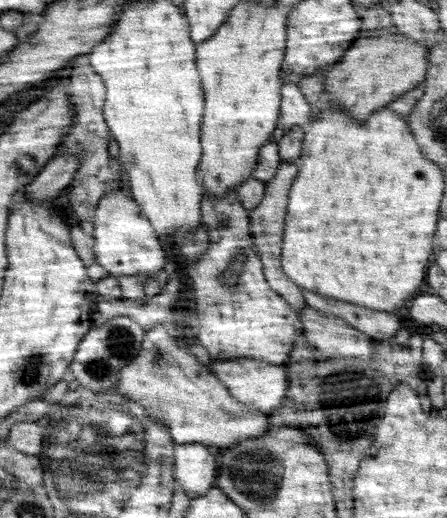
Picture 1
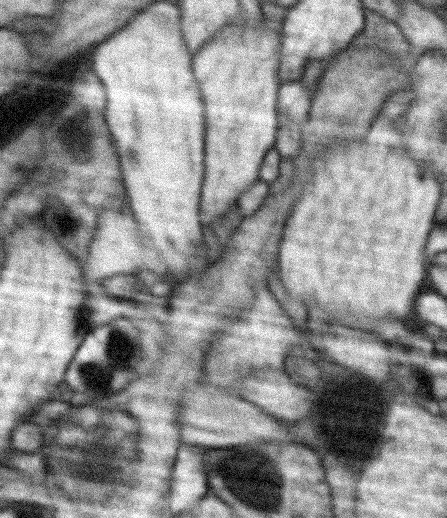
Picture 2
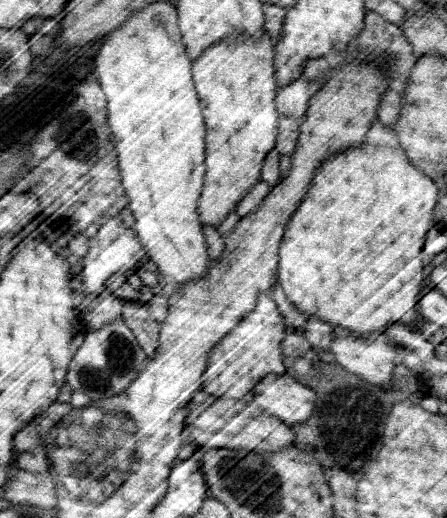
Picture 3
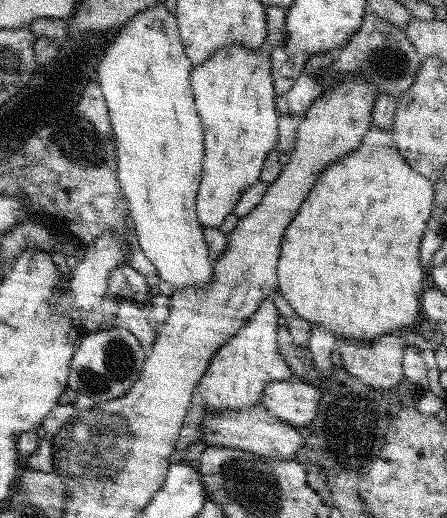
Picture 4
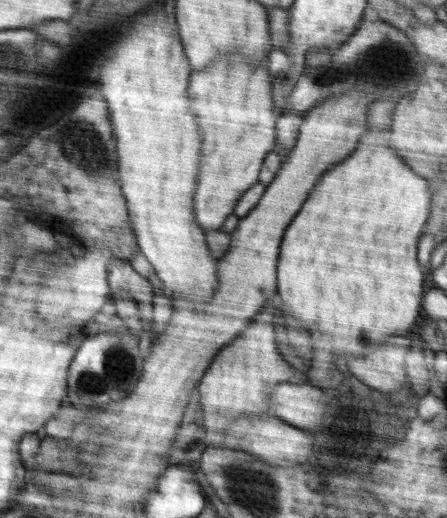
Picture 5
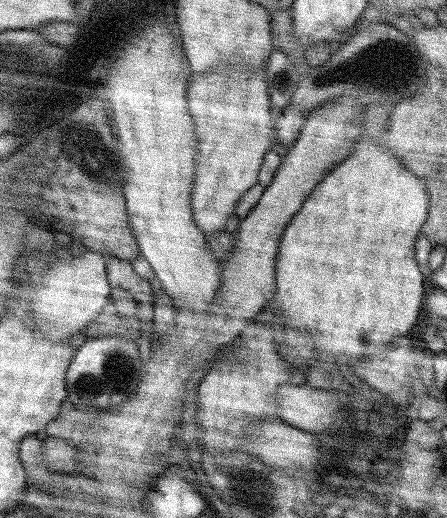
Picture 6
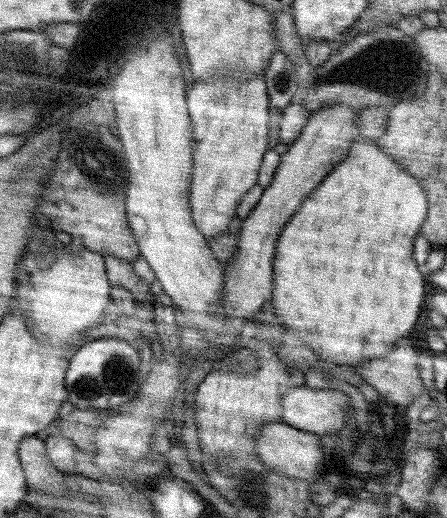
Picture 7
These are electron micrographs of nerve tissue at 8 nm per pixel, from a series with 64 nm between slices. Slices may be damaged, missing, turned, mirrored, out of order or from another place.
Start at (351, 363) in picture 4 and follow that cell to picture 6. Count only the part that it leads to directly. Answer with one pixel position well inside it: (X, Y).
(393, 373)

